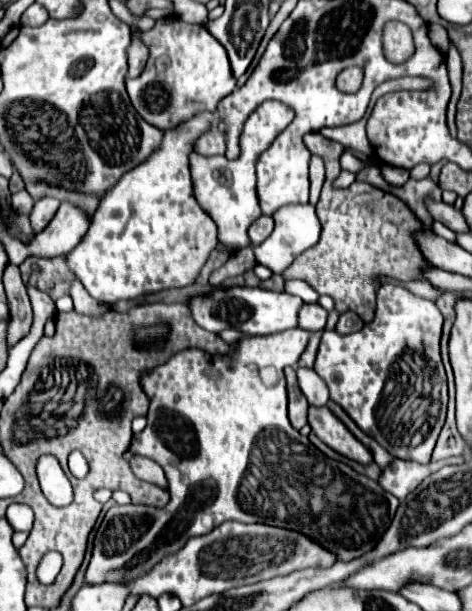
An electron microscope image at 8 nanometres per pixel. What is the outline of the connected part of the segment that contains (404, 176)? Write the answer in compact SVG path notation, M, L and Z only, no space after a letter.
M383 164L379 170L381 170L381 176L385 178L385 182L389 182L391 186L403 186L409 180L409 170L405 170L405 168L395 168L395 166Z

